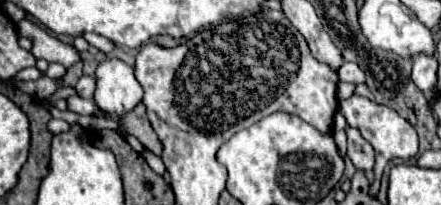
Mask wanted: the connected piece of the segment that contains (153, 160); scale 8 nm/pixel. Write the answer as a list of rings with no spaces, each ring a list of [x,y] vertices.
[[[144,149],[142,151],[142,157],[146,159],[146,163],[158,173],[158,175],[164,175],[164,171],[166,171],[166,167],[164,167],[164,163],[162,163],[162,159],[158,157],[158,155],[154,155],[152,151],[148,151],[148,149]]]

